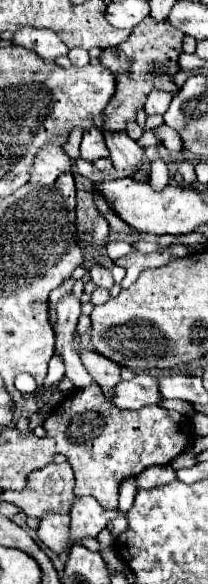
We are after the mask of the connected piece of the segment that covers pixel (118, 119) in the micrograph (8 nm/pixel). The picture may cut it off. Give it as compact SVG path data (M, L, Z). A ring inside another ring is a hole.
M146 17L126 43L120 43L120 47L110 47L100 53L100 63L114 71L116 77L116 93L112 95L110 103L104 109L104 125L102 133L120 133L126 131L128 121L136 121L136 113L144 107L146 97L150 91L160 89L168 93L176 93L178 87L174 83L174 75L180 71L178 55L182 53L182 31L174 29L168 21L154 21Z

